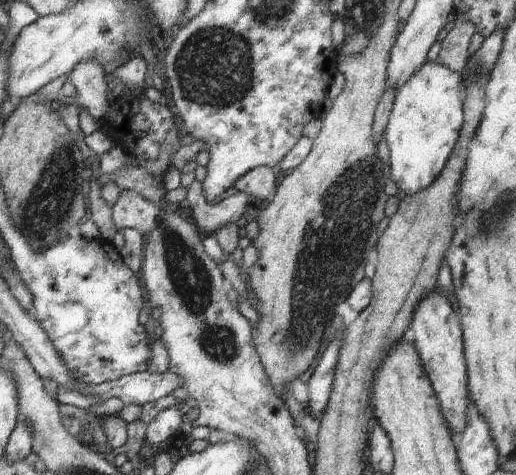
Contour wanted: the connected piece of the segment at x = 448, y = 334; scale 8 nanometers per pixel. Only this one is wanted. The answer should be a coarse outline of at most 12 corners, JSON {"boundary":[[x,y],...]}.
{"boundary":[[431,291],[412,320],[439,413],[452,433],[467,425],[460,319]]}

